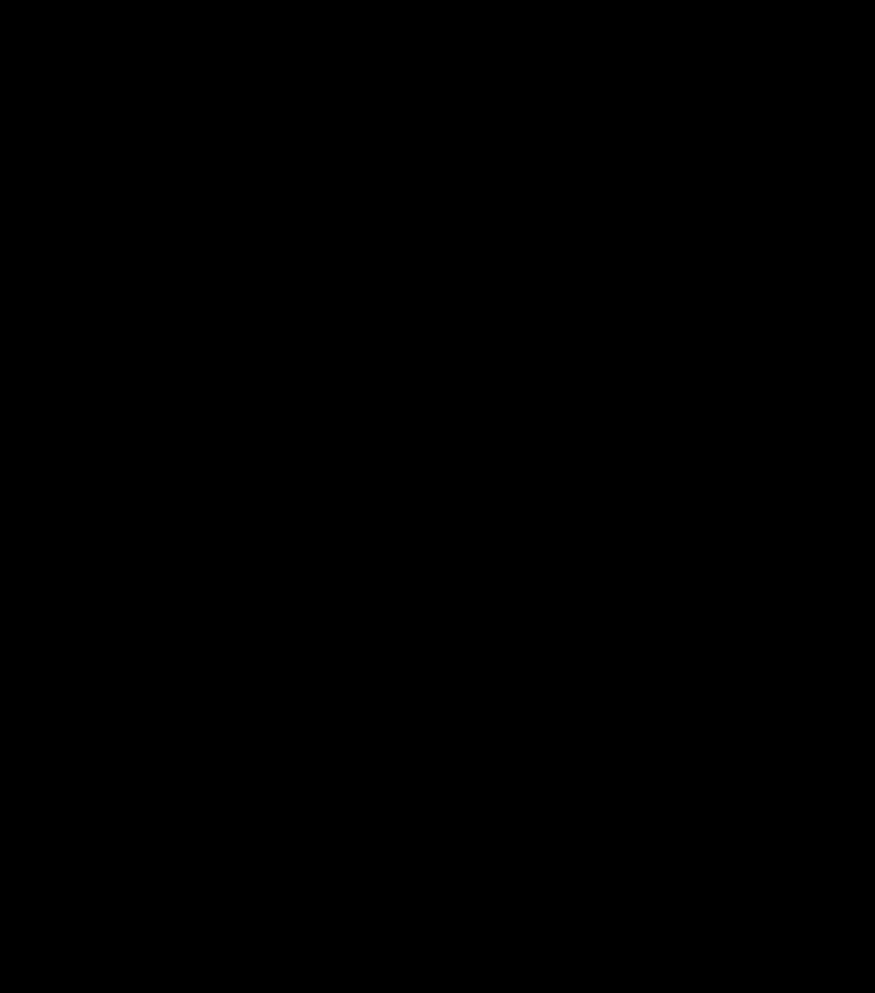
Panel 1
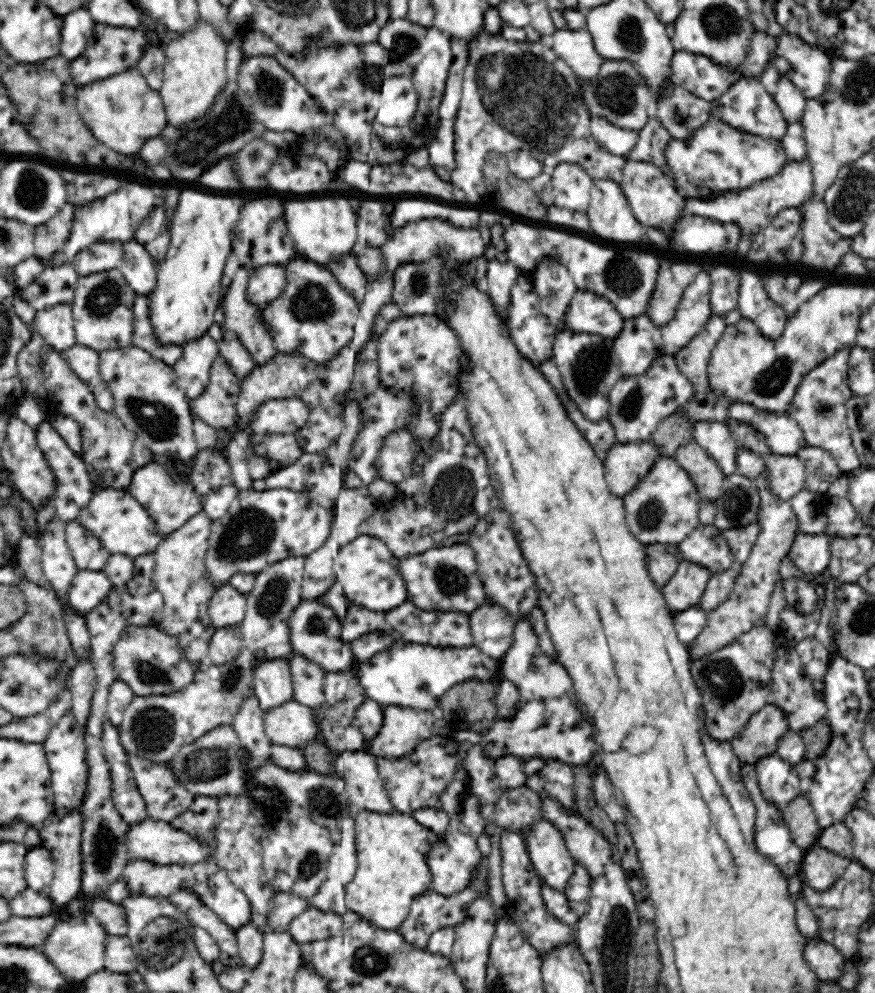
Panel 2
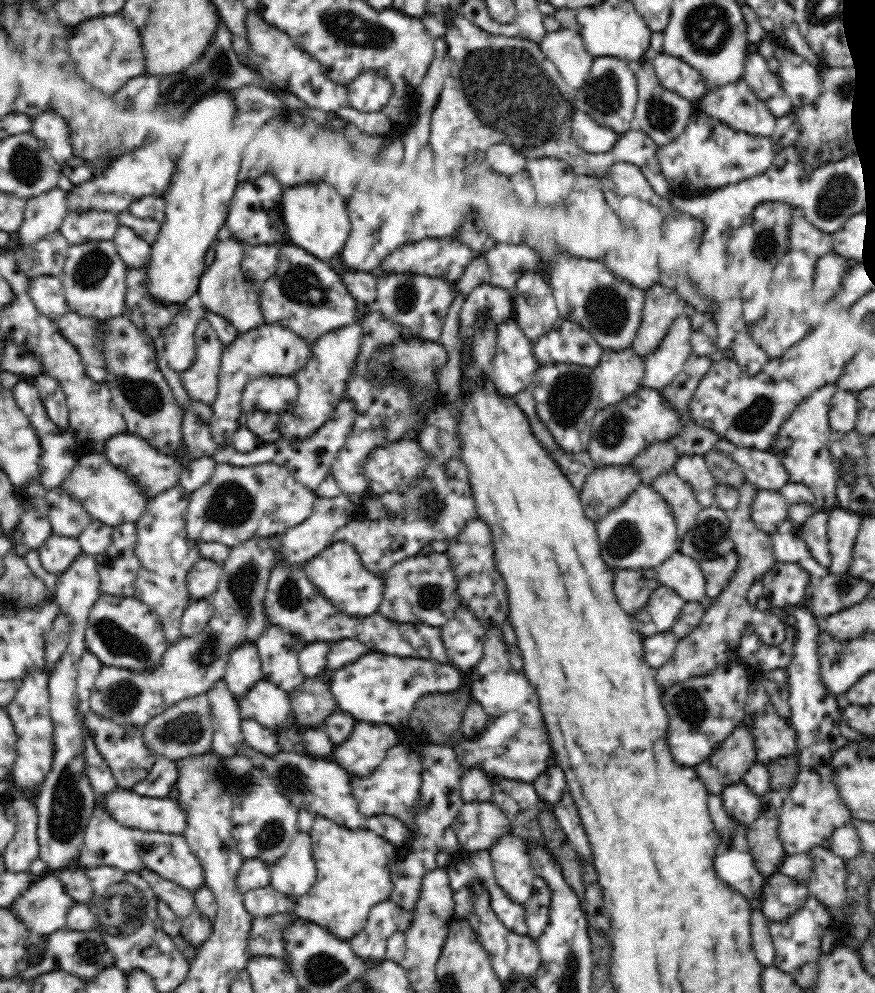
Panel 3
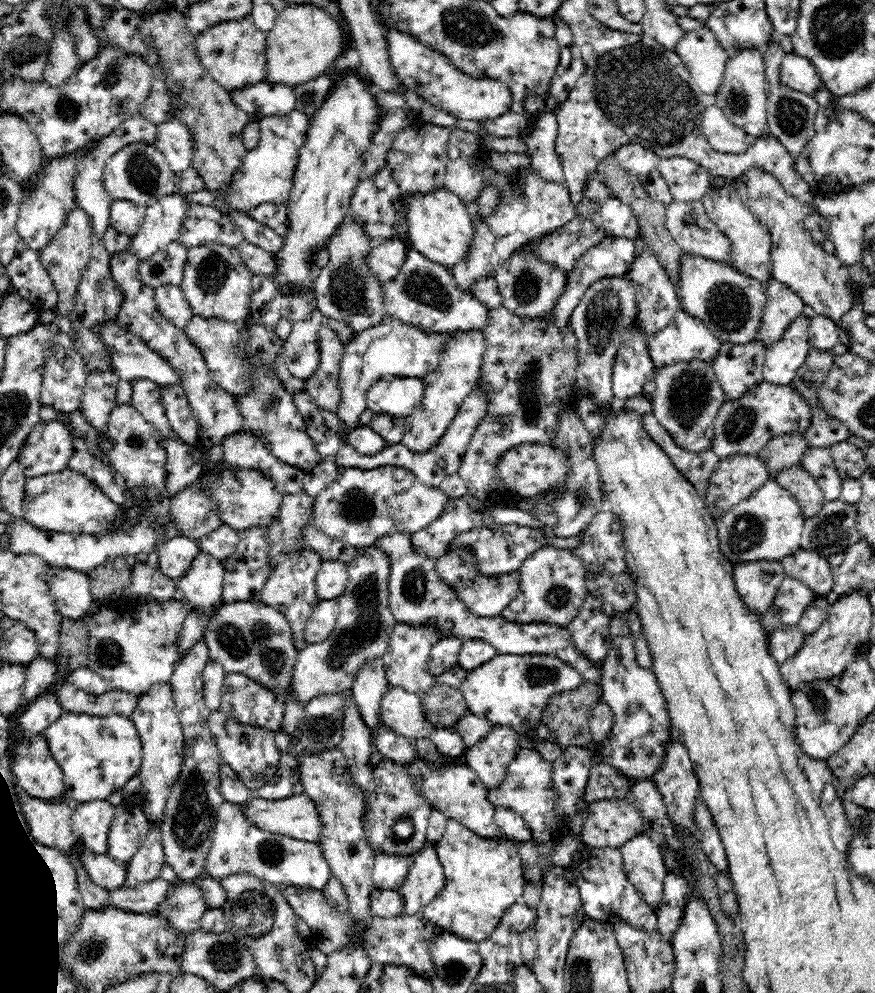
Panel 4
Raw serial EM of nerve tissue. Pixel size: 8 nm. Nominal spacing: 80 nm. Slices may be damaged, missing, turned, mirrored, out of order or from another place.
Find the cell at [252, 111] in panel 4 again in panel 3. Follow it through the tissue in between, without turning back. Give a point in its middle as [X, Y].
[142, 92]

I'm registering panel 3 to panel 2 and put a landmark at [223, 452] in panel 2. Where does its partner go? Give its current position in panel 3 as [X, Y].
[207, 425]

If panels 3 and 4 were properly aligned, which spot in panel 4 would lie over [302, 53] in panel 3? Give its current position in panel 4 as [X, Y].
[434, 58]

